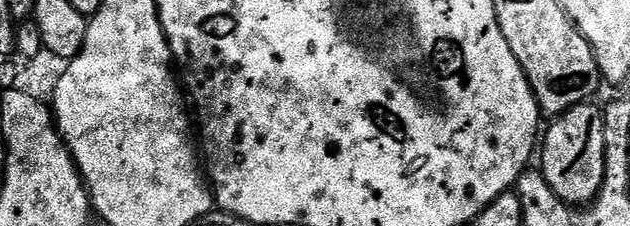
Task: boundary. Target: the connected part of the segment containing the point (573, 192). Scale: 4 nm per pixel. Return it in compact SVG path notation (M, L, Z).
M592 101L580 102L560 118L552 119L548 123L549 131L547 126L539 146L539 169L547 184L555 196L574 208L592 202L605 179L605 116L602 107L593 105Z

